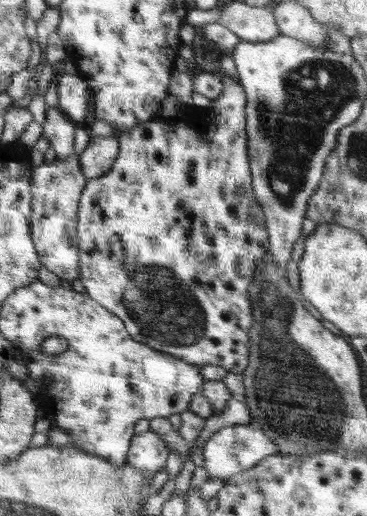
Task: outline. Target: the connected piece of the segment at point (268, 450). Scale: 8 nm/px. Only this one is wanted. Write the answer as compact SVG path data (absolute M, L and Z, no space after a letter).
M251 424L248 425L233 425L225 426L218 430L217 433L212 435L209 441L206 443L205 448L202 449L202 454L204 457L204 464L207 471L209 471L209 480L220 480L223 478L227 481L229 478L253 468L261 460L266 457L278 455L278 446L274 444L267 435L258 428Z

